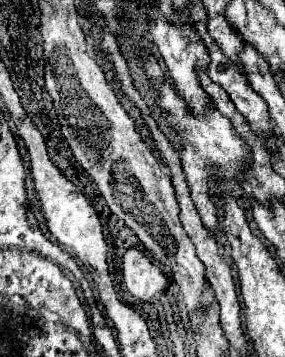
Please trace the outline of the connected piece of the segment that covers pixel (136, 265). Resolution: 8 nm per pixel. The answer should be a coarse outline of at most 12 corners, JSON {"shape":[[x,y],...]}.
{"shape":[[137,249],[123,255],[123,281],[141,301],[169,285],[163,271]]}

